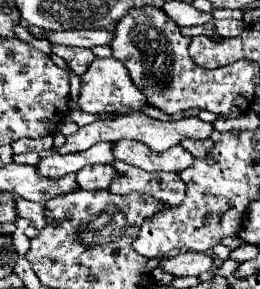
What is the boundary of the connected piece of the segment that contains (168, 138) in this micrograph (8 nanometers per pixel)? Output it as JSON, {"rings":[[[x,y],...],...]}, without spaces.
{"rings":[[[126,114],[126,116],[118,116],[118,118],[96,120],[88,126],[82,126],[76,134],[66,138],[66,144],[58,152],[60,154],[82,152],[82,150],[88,150],[90,146],[94,146],[98,142],[118,142],[118,140],[138,140],[138,142],[144,142],[148,148],[152,148],[156,152],[162,152],[162,150],[168,150],[170,146],[180,144],[186,138],[200,138],[200,140],[210,138],[212,132],[214,132],[214,126],[200,120],[200,118],[196,118],[196,116],[184,118],[180,122],[160,122],[160,120],[154,120],[146,114]]]}

